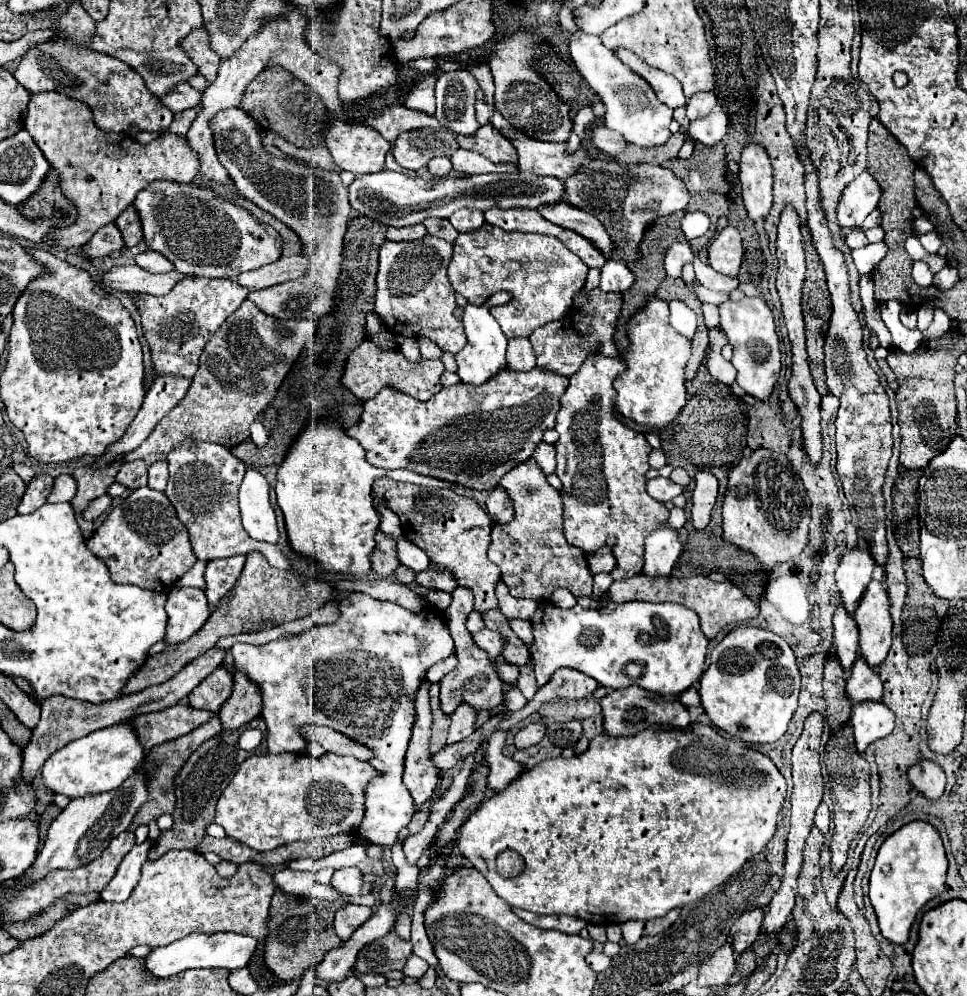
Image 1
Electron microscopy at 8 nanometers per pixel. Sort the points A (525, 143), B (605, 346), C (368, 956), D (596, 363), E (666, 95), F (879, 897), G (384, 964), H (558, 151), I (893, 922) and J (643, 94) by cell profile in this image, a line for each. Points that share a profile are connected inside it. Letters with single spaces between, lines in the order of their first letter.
A H
B
C G
D
E
F I
J

